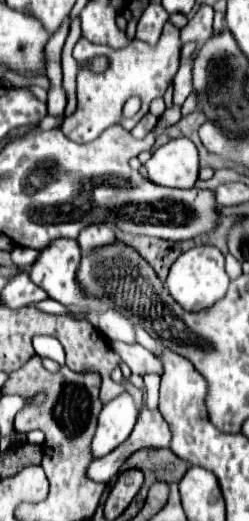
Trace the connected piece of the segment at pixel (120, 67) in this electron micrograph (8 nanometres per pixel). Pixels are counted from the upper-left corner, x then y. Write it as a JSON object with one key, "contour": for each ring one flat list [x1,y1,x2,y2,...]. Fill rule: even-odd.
{"contour":[[172,22,164,24,162,36,160,36,156,46,150,46,150,44,146,44,142,40,132,40,130,46,114,50,110,46,98,46,98,44,88,42,86,38,80,38,74,44,72,56,78,62,84,62,84,60,94,58,94,56,108,56,110,58,110,68,106,72,102,72,102,74,94,74,90,70,82,70,78,74,78,78,76,78,76,84,78,84,78,108,76,108,74,114,64,118,64,122,60,126,64,136,68,140,72,140,72,142,82,144,82,142,92,142,106,128,110,128,114,124,122,124,126,130,132,130,140,122,140,118,148,112,150,102,154,98,162,98,166,88,170,86,170,82,172,82,172,78,174,78,174,74,178,70,178,64,180,64,180,48,182,48,180,28,176,28],[130,96,138,96,142,100,142,108,138,110,136,116,124,120,122,118,122,106]]}

